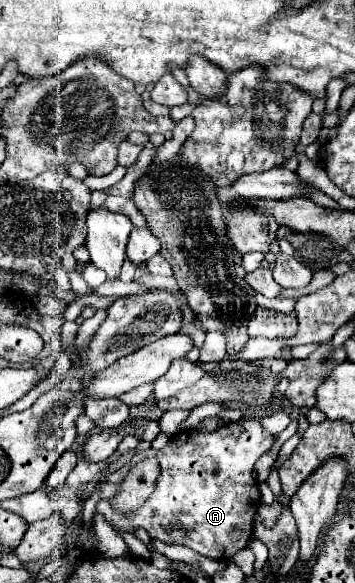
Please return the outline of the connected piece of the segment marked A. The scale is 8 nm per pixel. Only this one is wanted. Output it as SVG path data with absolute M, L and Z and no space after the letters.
M241 419L237 423L225 423L215 431L189 429L175 433L167 445L153 455L161 461L161 475L157 479L157 489L153 497L129 517L117 519L117 529L133 533L135 529L145 529L151 539L157 539L167 545L185 545L193 551L207 555L217 561L229 561L237 551L245 549L253 537L253 521L257 507L261 503L259 485L253 477L253 467L257 459L271 449L275 437L261 427L259 421Z

